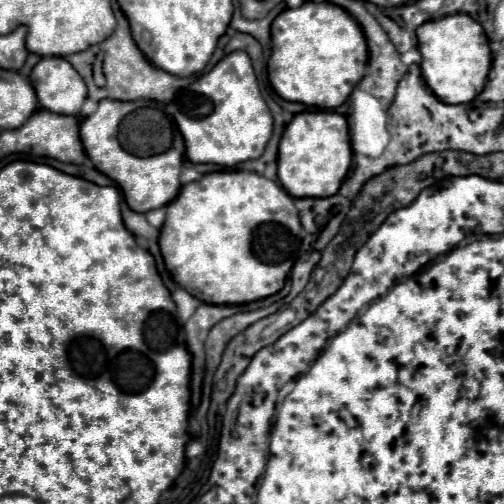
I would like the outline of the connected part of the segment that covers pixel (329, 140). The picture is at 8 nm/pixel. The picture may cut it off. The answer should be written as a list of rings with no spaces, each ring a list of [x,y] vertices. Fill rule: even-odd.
[[[302,112],[286,126],[278,152],[278,182],[294,198],[326,198],[338,192],[352,164],[346,118],[338,112]]]

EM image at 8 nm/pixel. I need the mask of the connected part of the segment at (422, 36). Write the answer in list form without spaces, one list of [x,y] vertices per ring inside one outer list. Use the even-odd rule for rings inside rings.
[[[452,14],[438,20],[424,22],[416,30],[418,50],[422,54],[422,76],[430,90],[446,104],[466,104],[484,88],[492,52],[484,28],[468,14]]]

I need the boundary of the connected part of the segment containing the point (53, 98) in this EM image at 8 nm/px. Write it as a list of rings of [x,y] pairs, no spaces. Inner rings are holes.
[[[42,58],[30,72],[42,108],[56,114],[78,114],[86,100],[86,84],[66,58]]]

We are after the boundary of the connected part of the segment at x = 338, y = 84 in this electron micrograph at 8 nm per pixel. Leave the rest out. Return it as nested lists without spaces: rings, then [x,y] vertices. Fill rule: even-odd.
[[[304,2],[294,10],[280,12],[272,22],[272,54],[268,58],[268,78],[278,96],[290,102],[334,110],[346,102],[350,92],[364,76],[368,60],[368,48],[362,28],[356,20],[340,6],[330,2]]]

